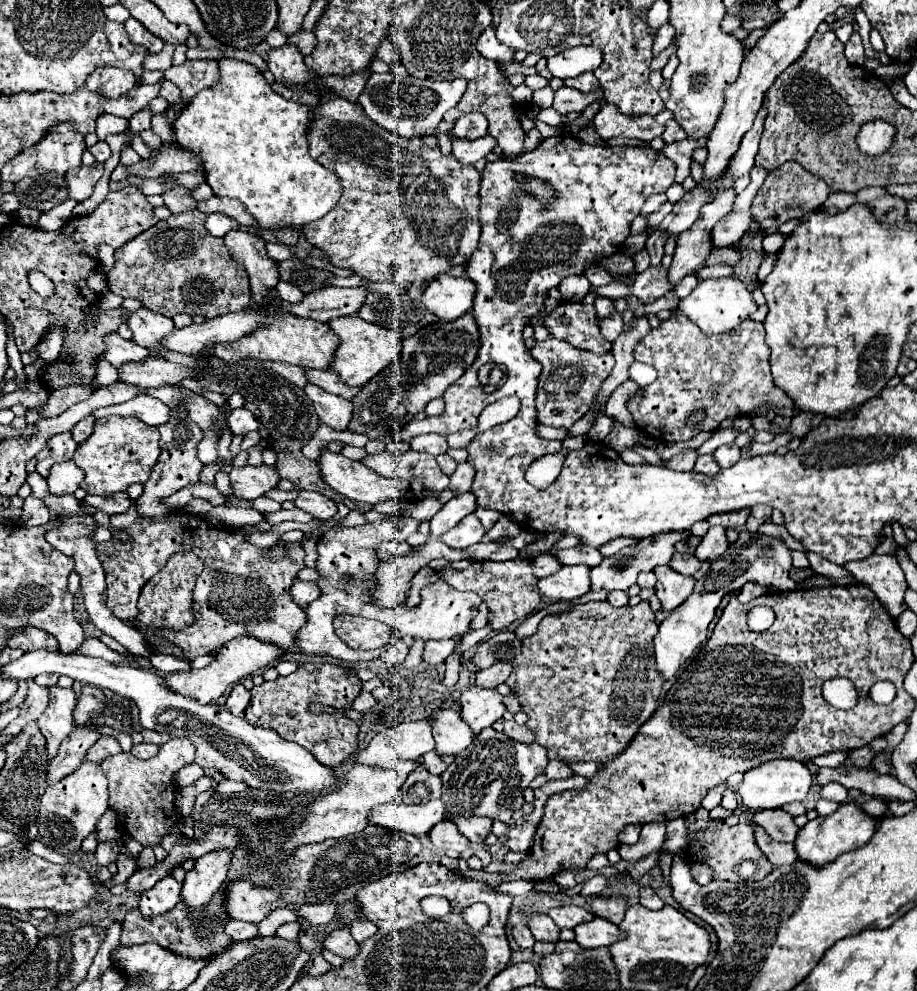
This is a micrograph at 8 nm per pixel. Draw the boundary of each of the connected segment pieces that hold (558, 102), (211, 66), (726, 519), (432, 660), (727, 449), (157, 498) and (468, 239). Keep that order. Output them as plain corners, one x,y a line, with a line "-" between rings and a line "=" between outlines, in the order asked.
559,88
555,92
555,102
553,102
553,108
559,112
559,114
569,114
569,112
583,112
589,104
593,102
599,102
603,100
603,88
595,90
595,92
579,92
579,90
573,90
573,88
=
185,60
181,66
171,66
163,72
181,90
184,104
188,104
197,92
209,88
217,80
217,60
=
739,510
739,512
725,512
723,516
709,516
707,522
713,526
721,524
725,528
741,528
745,526
747,518
749,518
749,510
=
457,638
451,640
431,640
425,644
425,652
423,652
423,660
427,664
443,664
445,658
453,652
=
725,444
725,446
719,446
713,456
721,468
729,468
741,458
741,448
737,444
=
173,410
171,414
175,414
175,420
171,420
171,424
163,424
163,428
159,428
161,432
161,458
157,462
157,466
151,472
151,478
145,482
145,490
143,494
137,498
137,514
149,520
163,520
165,516
169,516
169,508
163,504
163,498
175,494
177,490
181,490
183,486
197,482
199,480
199,472
203,468
203,464
197,458
197,444
203,438
203,432
197,424
193,424
185,412
=
283,44
279,48
271,48
267,64
277,82
293,90
317,90
317,94
325,98
319,102
315,118
311,120
309,154
329,170
335,170
345,190
331,212
303,228
307,242
323,250
331,264
351,270
369,282
391,282
409,294
421,292
427,280
433,280
435,276
445,274
453,266
465,264
471,258
481,234
477,220
481,176
475,166
461,164
457,158
453,158
453,154
443,156
439,146
431,148
419,136
403,138
395,132
387,132
387,128
381,128
367,118
361,104
351,104
343,96
315,86
311,82
315,72
309,72
297,46

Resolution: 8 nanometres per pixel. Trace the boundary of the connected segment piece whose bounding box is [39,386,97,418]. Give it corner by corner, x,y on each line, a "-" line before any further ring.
67,386
67,388
59,388
59,390
49,394
47,406
39,408
39,412
43,412
45,418
59,416
67,408
71,408
73,404
87,400
95,390
97,390
97,386

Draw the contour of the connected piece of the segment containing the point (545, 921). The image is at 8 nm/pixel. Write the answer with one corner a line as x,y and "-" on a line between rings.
531,910
531,916
527,920
527,928
533,932
535,940
539,940
539,942
547,942
547,940
557,942
559,940
559,928
555,926
555,922
547,914

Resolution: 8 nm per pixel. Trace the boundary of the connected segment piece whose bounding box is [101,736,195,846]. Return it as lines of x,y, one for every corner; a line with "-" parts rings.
171,738
165,742
155,758
139,760
133,754
121,752
101,762
101,768
109,780
109,806
121,816
123,830
139,840
143,846
159,844
161,838
171,832
179,818
175,810
175,772
195,760
195,746
185,738

